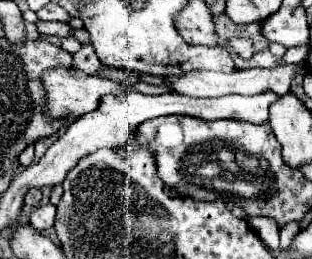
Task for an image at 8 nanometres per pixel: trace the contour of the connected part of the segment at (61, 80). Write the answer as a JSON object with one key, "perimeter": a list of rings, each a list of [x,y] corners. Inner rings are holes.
{"perimeter":[[[51,68],[51,70],[45,70],[43,76],[41,76],[41,82],[43,82],[43,90],[45,90],[45,112],[49,114],[49,118],[53,120],[61,120],[61,118],[79,118],[91,110],[97,108],[101,96],[105,94],[123,94],[123,86],[115,84],[115,82],[109,82],[109,80],[103,80],[99,76],[89,76],[81,70],[75,70],[75,68]]]}

